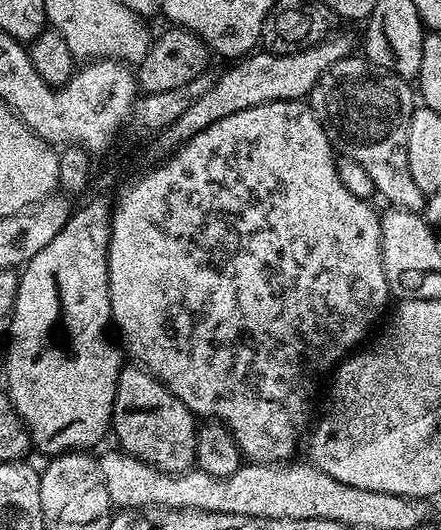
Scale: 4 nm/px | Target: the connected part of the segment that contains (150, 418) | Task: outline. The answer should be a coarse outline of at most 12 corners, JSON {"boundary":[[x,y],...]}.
{"boundary":[[141,365],[118,374],[117,446],[169,475],[195,466],[196,416]]}

